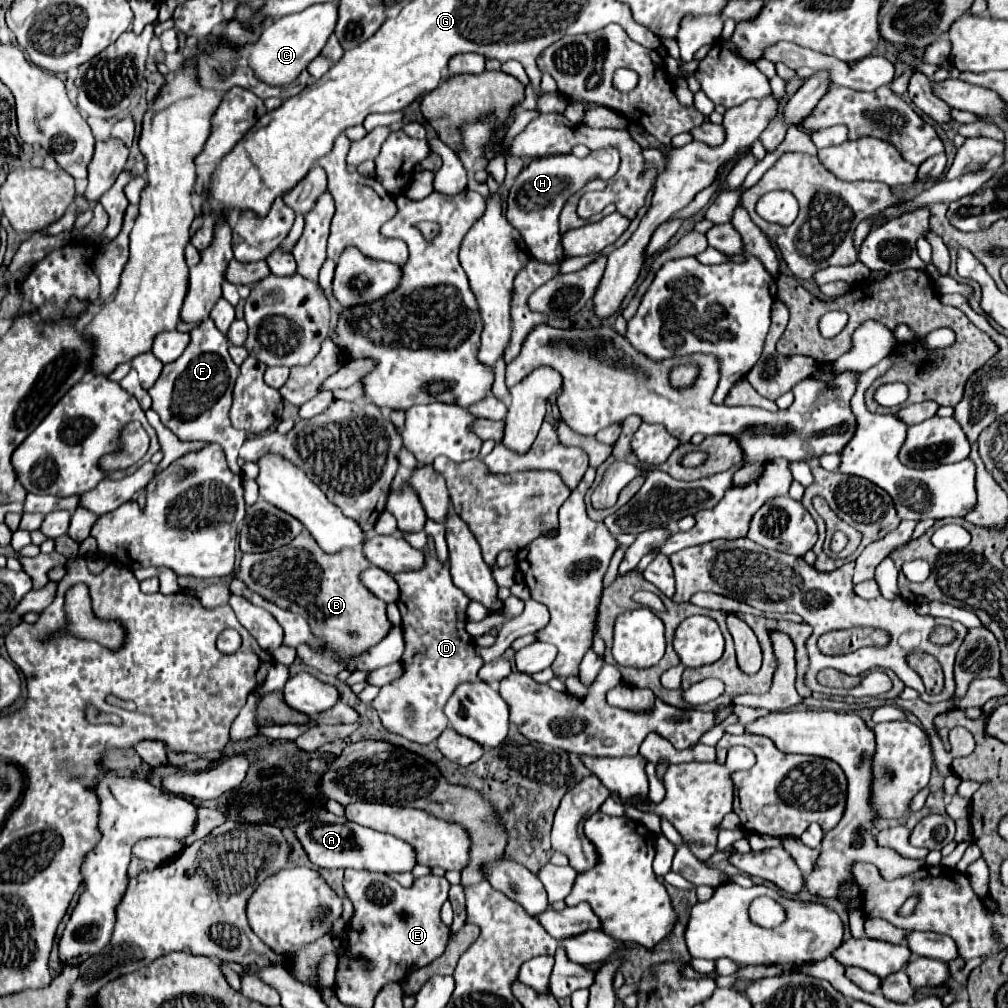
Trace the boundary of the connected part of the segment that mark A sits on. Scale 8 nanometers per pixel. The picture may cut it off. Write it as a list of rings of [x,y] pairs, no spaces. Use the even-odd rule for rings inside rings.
[[[324,814],[316,820],[298,824],[296,836],[306,848],[312,864],[320,868],[356,868],[356,870],[394,874],[394,872],[412,872],[412,868],[416,866],[416,852],[408,842],[392,834],[360,826],[334,814]]]

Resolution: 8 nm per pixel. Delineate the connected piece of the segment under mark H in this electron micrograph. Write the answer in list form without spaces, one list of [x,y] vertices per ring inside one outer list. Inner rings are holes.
[[[606,148],[606,150],[594,150],[586,158],[576,158],[572,154],[536,158],[516,176],[512,188],[508,190],[508,204],[506,204],[508,222],[520,230],[534,260],[544,264],[560,264],[564,260],[564,248],[558,232],[558,216],[562,206],[572,194],[582,190],[586,182],[594,178],[602,180],[612,178],[612,174],[616,174],[618,170],[618,164],[620,164],[618,152]]]

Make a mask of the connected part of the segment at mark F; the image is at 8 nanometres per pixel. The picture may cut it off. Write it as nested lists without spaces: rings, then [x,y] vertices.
[[[204,318],[196,328],[190,330],[190,344],[182,356],[170,364],[164,364],[160,378],[148,390],[152,398],[152,410],[158,412],[162,424],[170,428],[180,440],[206,440],[220,444],[226,452],[228,467],[240,474],[238,450],[246,440],[242,430],[236,430],[228,422],[228,410],[232,404],[232,388],[240,368],[228,354],[228,340],[216,328],[210,318]]]

